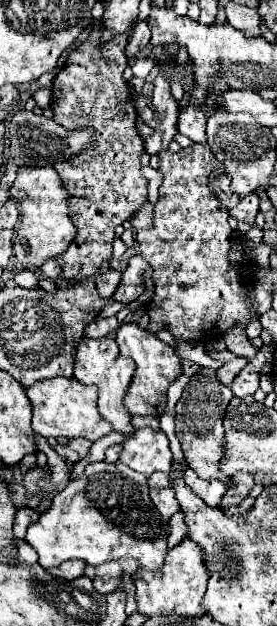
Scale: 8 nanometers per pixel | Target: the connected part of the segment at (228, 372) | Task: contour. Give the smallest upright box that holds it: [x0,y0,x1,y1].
[217,357,249,385]

